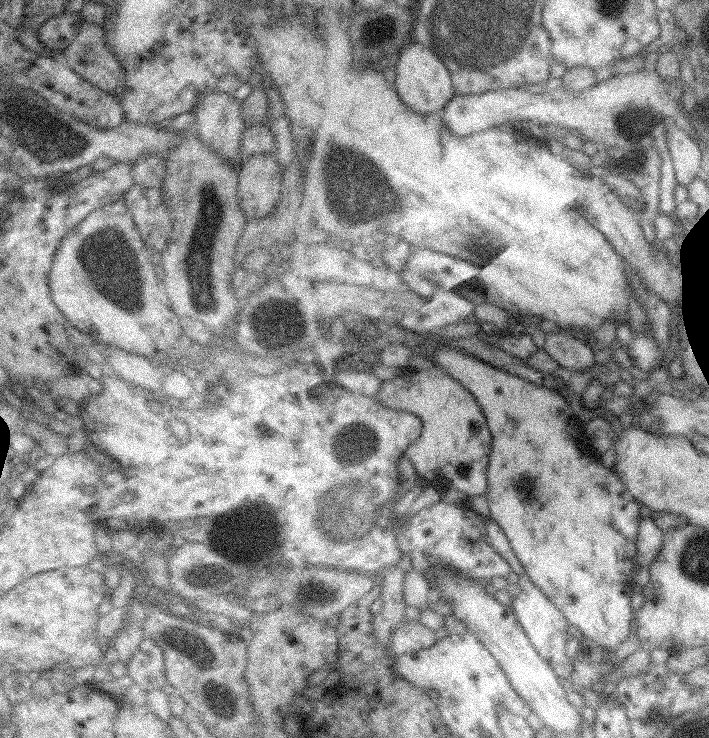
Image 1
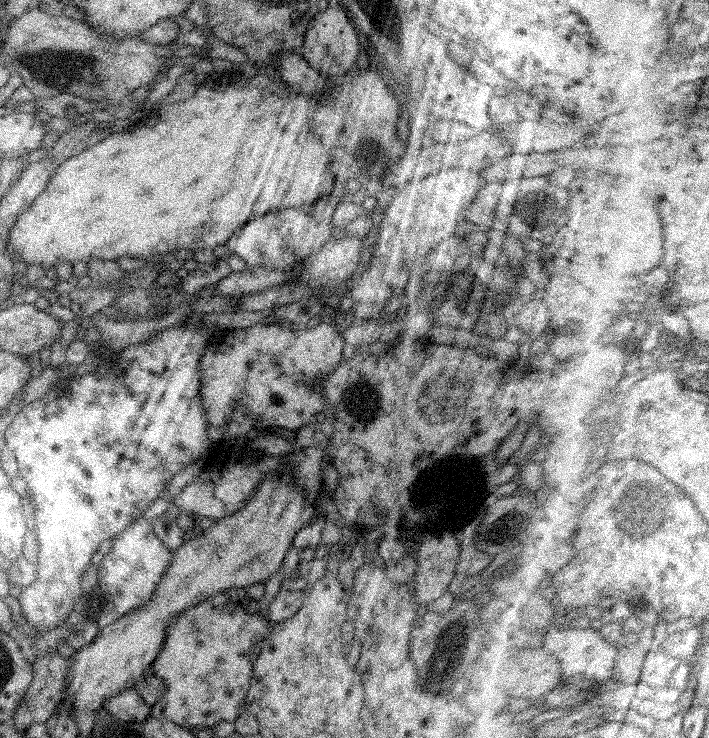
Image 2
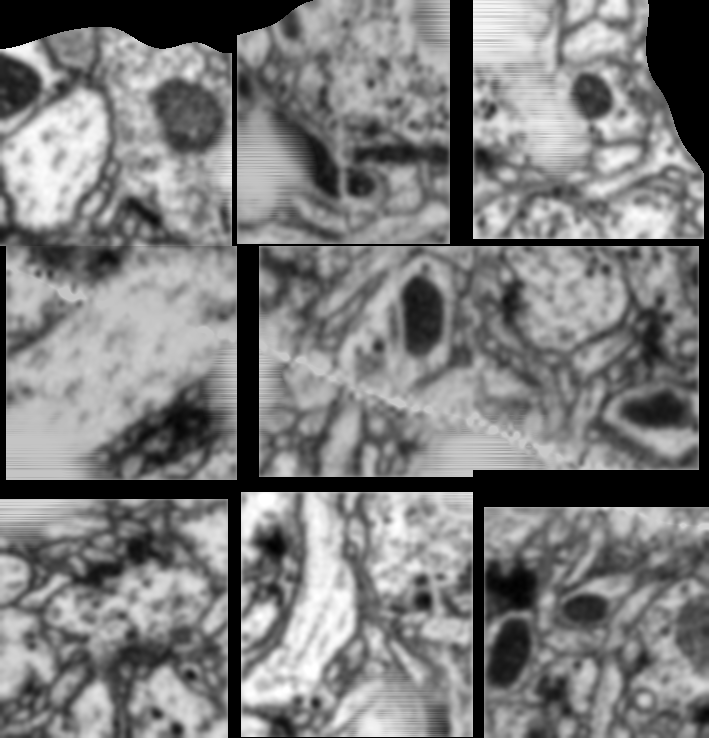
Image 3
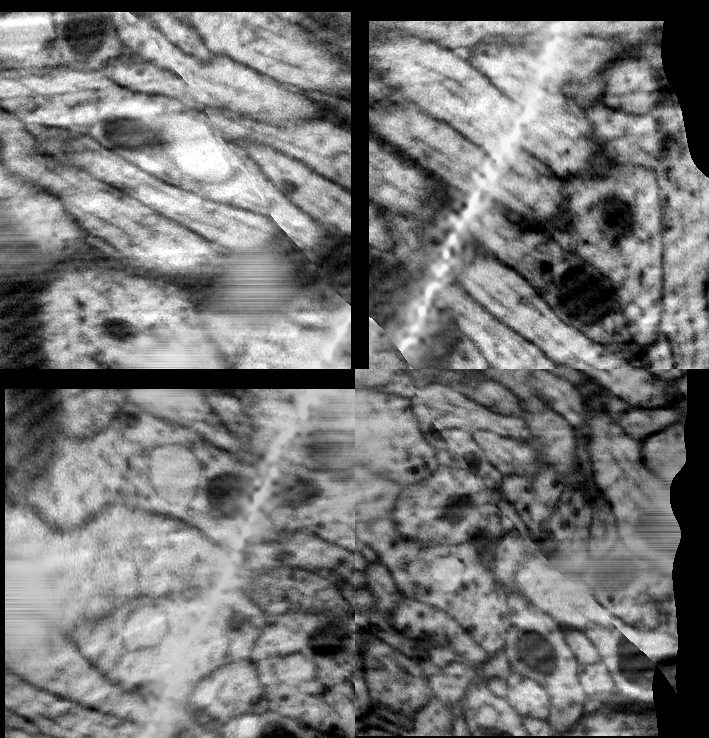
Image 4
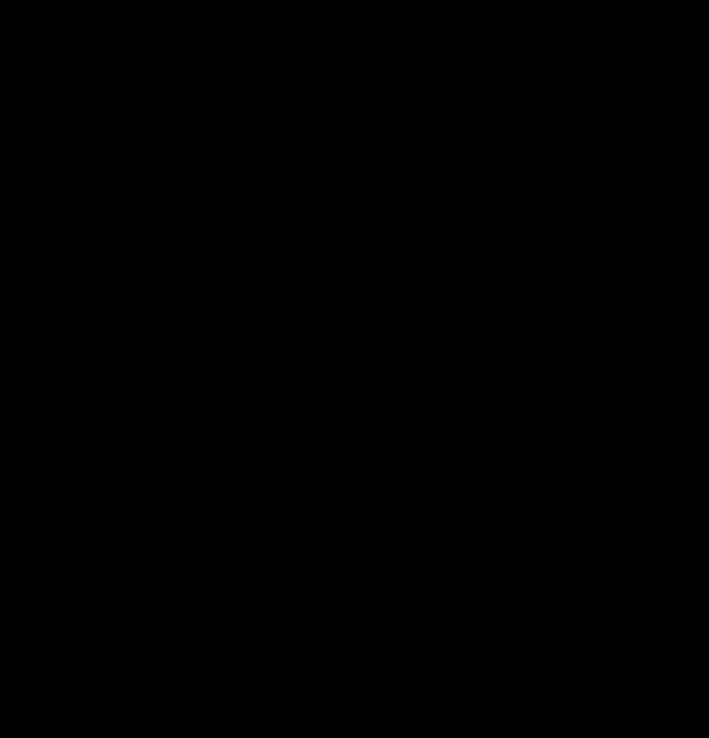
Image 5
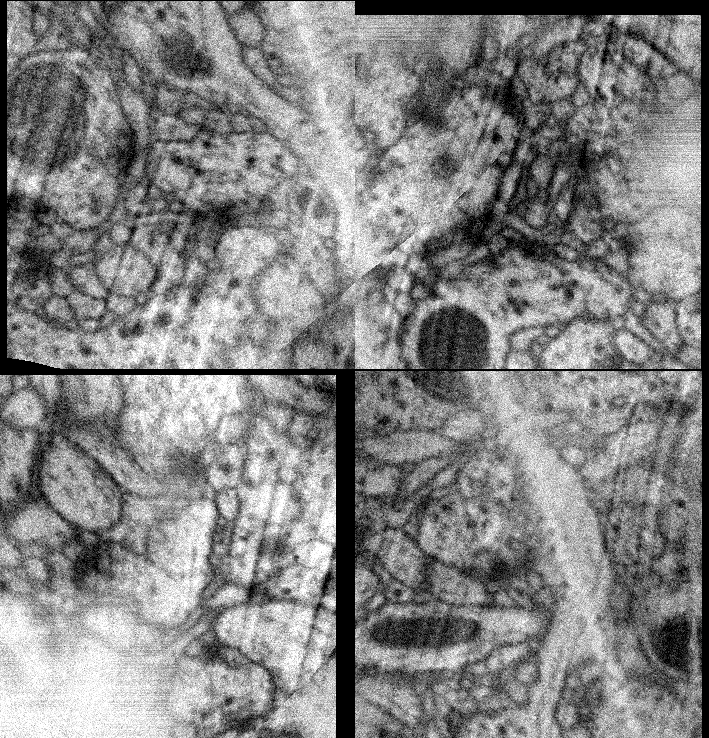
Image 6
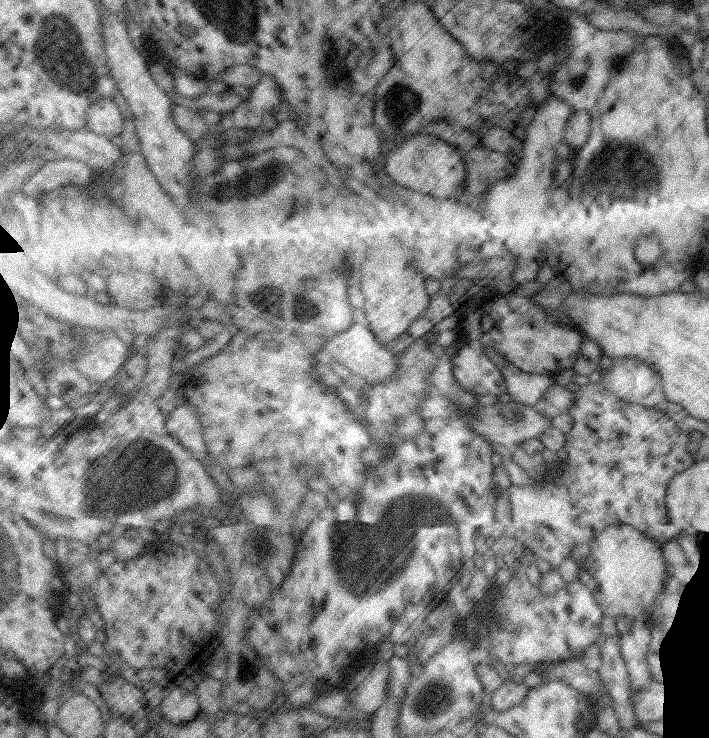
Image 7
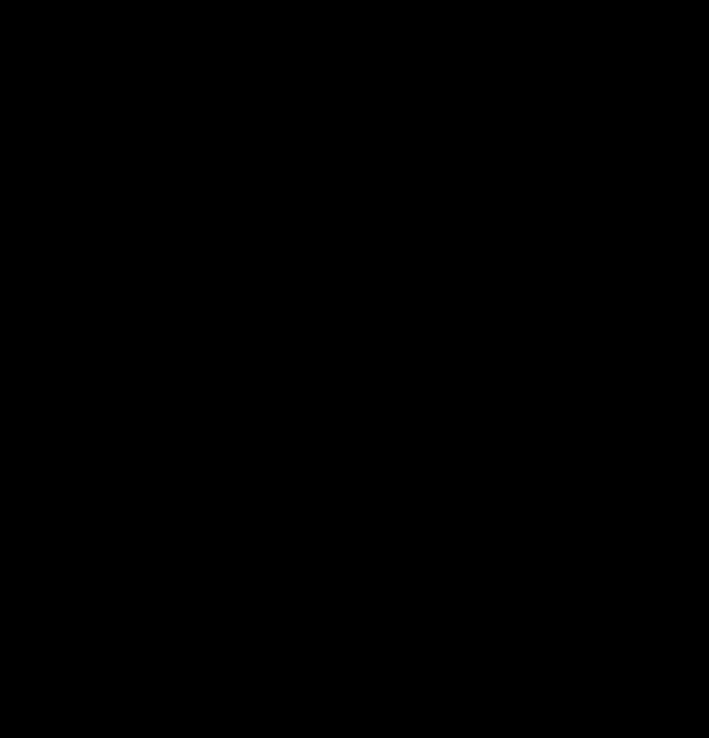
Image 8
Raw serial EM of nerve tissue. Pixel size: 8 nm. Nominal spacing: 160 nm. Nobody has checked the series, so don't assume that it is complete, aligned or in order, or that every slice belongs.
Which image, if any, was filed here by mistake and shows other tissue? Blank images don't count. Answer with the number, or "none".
4

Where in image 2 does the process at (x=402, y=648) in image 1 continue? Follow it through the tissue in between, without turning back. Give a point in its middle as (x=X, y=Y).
(x=287, y=604)

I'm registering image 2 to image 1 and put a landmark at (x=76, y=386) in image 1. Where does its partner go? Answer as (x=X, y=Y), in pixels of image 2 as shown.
(x=660, y=323)

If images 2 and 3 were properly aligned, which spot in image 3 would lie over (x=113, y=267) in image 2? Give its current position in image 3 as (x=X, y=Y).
(x=129, y=435)

